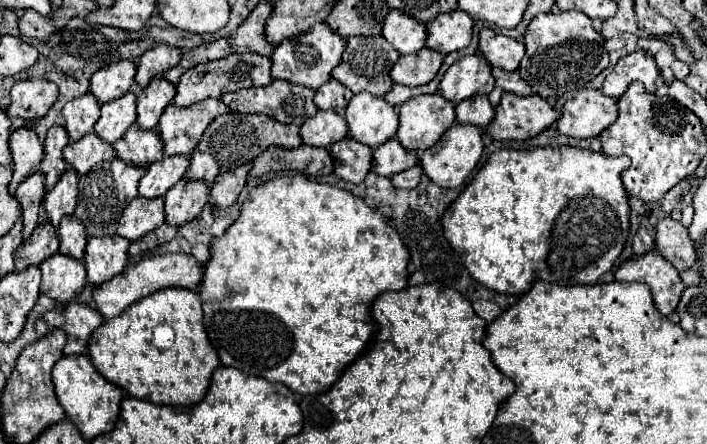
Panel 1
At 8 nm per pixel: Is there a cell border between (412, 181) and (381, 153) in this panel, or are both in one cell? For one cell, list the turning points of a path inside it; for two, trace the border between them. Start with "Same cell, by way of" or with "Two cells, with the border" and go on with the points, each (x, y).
Two cells, with the border (390, 178), (391, 176), (401, 173), (402, 171), (412, 169), (412, 167), (415, 167), (419, 164)

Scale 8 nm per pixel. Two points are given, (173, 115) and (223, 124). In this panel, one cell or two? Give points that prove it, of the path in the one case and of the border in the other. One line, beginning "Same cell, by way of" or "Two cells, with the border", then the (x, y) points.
Two cells, with the border (191, 156), (196, 147), (198, 147), (204, 131), (207, 131), (208, 125), (218, 115), (223, 115), (229, 110)

